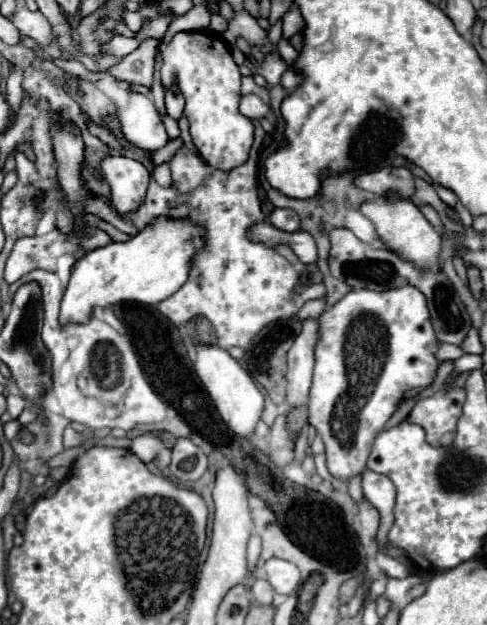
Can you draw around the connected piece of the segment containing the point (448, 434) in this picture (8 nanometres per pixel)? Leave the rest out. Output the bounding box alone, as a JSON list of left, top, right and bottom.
[407,383,465,445]

